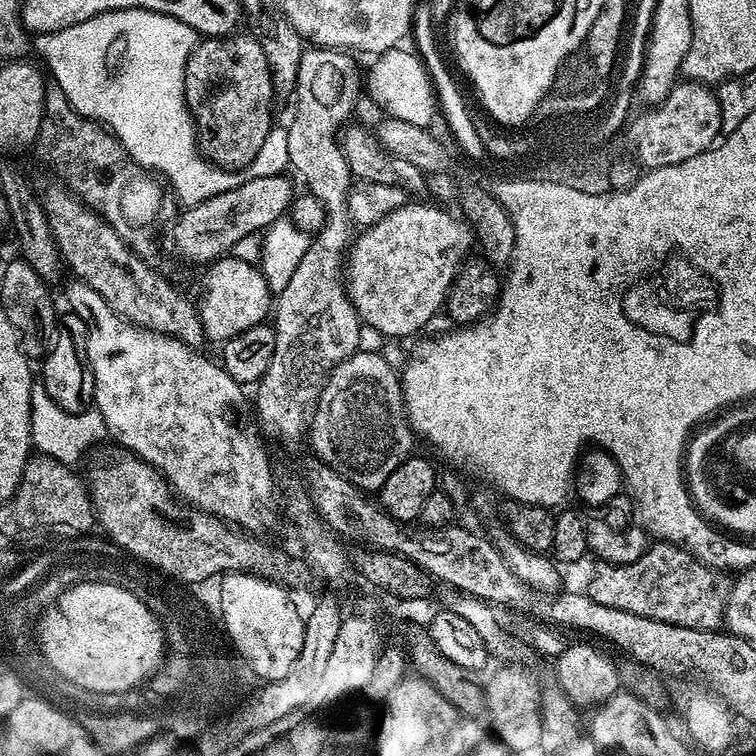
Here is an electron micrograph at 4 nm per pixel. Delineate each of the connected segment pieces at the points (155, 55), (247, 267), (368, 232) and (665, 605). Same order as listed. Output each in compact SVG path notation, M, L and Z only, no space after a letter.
M122 8L113 12L103 12L86 22L78 22L78 26L66 26L66 30L47 33L44 40L44 60L48 63L47 71L52 71L51 79L60 87L62 94L70 102L70 106L78 114L82 114L88 120L94 120L97 124L103 124L113 136L119 140L122 147L128 152L128 157L133 160L140 168L147 168L153 174L164 172L163 179L172 183L172 192L181 200L184 206L195 204L197 201L210 198L222 191L228 191L231 188L238 187L241 184L241 177L235 171L227 168L220 168L213 164L201 153L199 144L196 143L196 124L192 120L190 110L184 101L184 70L188 55L196 48L198 43L198 34L186 22L178 22L178 18L170 18L161 12L151 12L141 8Z
M227 254L212 261L203 270L198 311L209 341L226 341L231 336L242 334L242 330L250 330L250 326L258 326L269 319L274 308L274 293L257 265L244 263Z
M406 202L401 208L395 208L390 214L386 214L386 218L382 218L377 224L372 224L369 228L363 229L353 239L346 257L346 283L348 286L348 297L354 302L356 312L360 315L361 321L365 325L368 324L376 332L381 332L384 336L412 336L415 332L420 332L432 319L436 316L436 311L445 307L448 292L452 289L452 283L456 280L456 275L460 273L460 269L464 267L469 259L468 251L474 248L474 233L472 225L467 220L460 218L455 220L443 207L437 206L432 202Z
M656 542L638 562L601 563L598 568L586 585L586 591L594 602L602 602L602 606L614 606L630 614L642 614L642 618L690 626L694 630L716 630L725 623L724 611L733 581L679 544Z

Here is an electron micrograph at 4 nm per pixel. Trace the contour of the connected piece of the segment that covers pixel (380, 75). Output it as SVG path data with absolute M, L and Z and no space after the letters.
M397 46L379 53L378 62L373 64L368 74L368 92L387 117L429 129L438 114L437 96L428 69L419 55L410 52Z

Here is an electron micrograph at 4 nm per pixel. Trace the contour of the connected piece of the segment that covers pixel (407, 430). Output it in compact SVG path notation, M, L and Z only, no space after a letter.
M358 350L350 358L346 358L328 377L328 385L316 405L310 425L310 441L317 457L329 464L338 474L352 480L358 487L365 490L379 490L398 470L403 460L413 455L412 440L414 433L412 423L408 420L408 409L404 406L404 389L401 377L388 365L384 356L376 352Z

